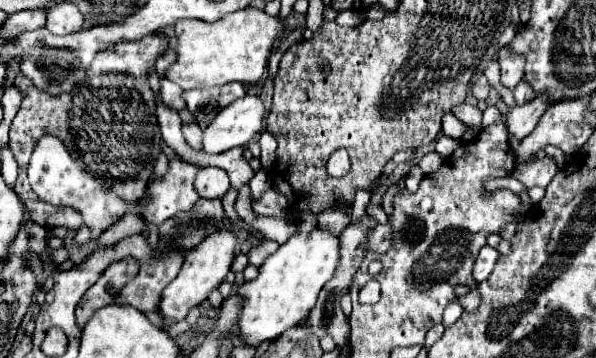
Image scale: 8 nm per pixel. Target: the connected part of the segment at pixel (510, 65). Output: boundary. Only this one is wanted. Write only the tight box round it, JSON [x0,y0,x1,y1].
[499,44,523,88]

